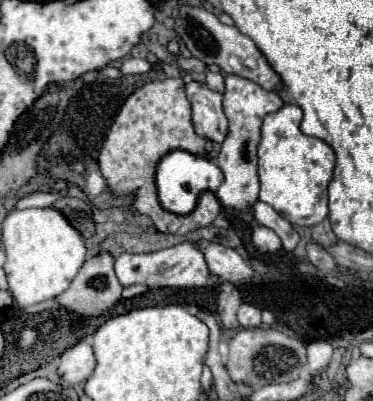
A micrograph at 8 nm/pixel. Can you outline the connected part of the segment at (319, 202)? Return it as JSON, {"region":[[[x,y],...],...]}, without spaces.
{"region":[[[285,105],[279,111],[269,113],[265,117],[261,129],[261,143],[259,143],[259,183],[261,183],[259,201],[271,205],[277,213],[281,213],[287,221],[291,221],[297,227],[313,227],[321,223],[329,212],[327,189],[333,177],[335,151],[325,141],[303,135],[299,129],[301,117],[303,111],[297,105]]]}

